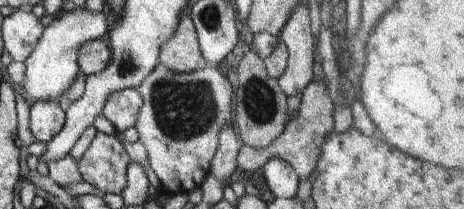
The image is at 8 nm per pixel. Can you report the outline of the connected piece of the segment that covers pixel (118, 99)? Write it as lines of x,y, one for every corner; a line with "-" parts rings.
135,88
116,92
109,97
104,106
105,117
119,132
124,132
136,125
136,120
142,107
141,95

